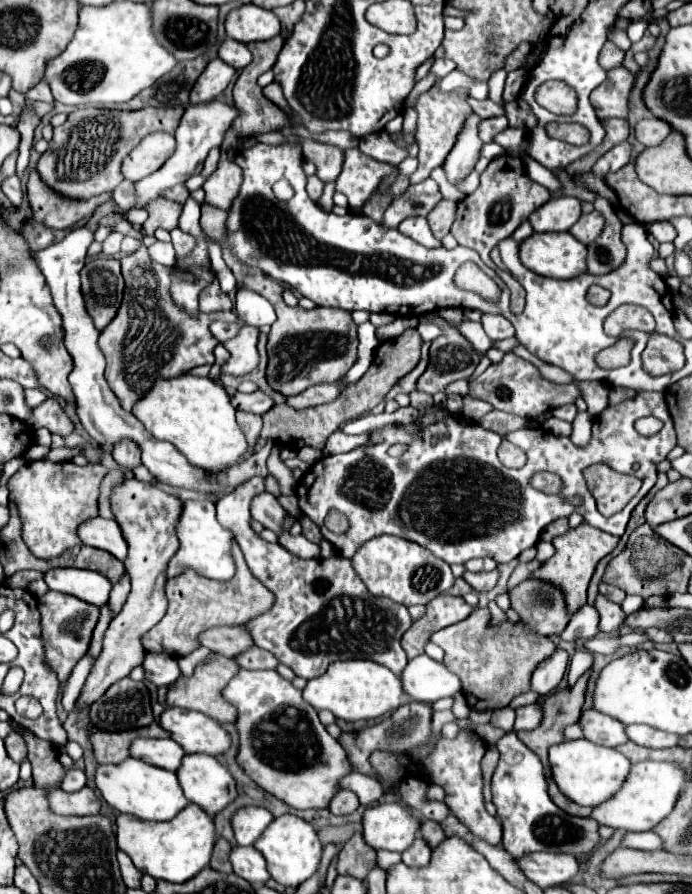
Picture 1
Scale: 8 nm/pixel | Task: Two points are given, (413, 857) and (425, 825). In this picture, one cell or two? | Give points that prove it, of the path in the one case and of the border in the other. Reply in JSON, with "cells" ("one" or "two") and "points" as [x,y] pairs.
{"cells":"two","points":[[419,835],[422,835],[422,838],[424,838],[424,840],[427,842],[427,845],[430,846],[430,848],[432,849]]}

